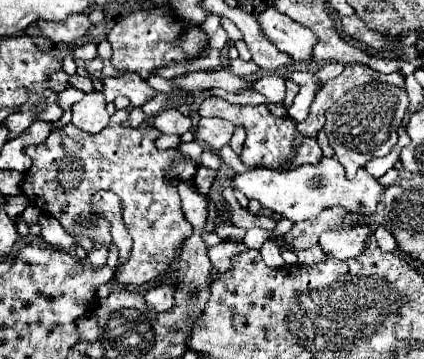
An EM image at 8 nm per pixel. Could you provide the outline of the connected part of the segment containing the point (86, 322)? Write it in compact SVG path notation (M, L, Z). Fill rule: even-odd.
M95 316L79 318L77 330L79 330L79 340L95 342L95 340L97 340L97 318L95 318Z

